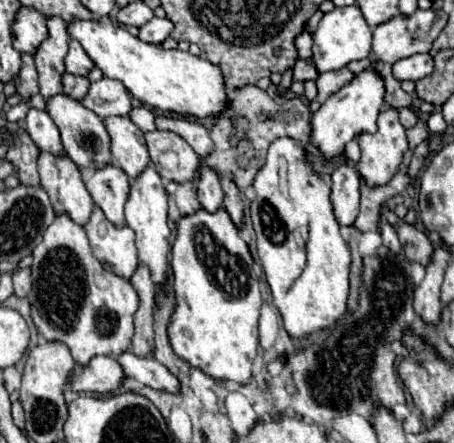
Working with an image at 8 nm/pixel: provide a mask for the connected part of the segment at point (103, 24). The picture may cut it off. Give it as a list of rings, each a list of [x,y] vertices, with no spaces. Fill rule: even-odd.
[[[110,17],[90,21],[74,19],[66,29],[68,35],[82,45],[86,55],[94,61],[96,67],[100,67],[106,77],[122,81],[136,99],[150,107],[200,119],[208,115],[220,115],[228,105],[220,69],[196,55],[184,53],[180,49],[166,51],[160,45],[144,43]]]

